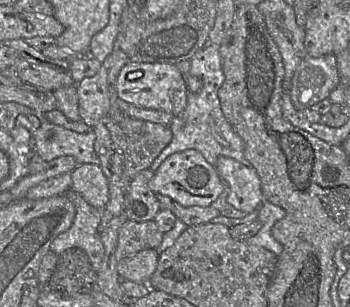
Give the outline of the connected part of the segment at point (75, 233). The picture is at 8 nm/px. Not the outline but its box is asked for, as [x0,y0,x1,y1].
[50,189,104,272]

